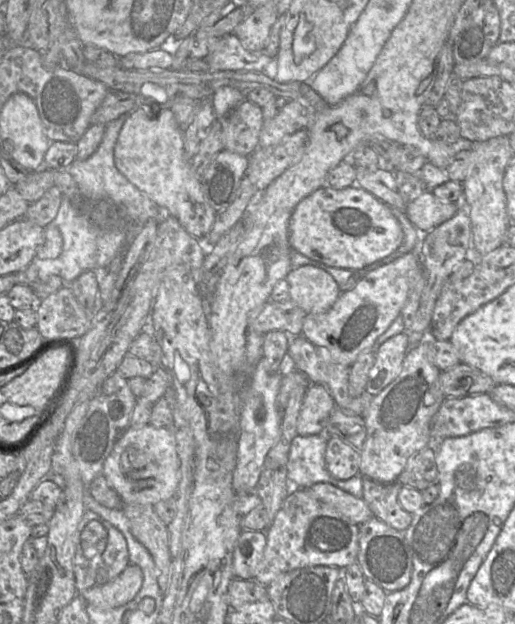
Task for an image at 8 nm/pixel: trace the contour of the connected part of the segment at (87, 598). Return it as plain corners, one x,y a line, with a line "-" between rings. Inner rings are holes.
130,563
121,574
112,581
88,588
79,595
86,604
100,608
116,608
130,602
143,583
143,573
139,566

